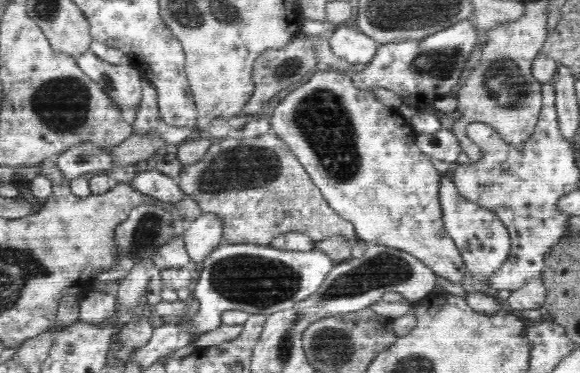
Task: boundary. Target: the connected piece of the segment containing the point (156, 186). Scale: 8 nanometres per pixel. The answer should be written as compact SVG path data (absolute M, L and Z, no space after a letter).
M156 168L138 172L129 184L134 189L153 196L156 200L162 202L164 206L179 204L187 196L186 192L182 191L177 179L160 172Z

